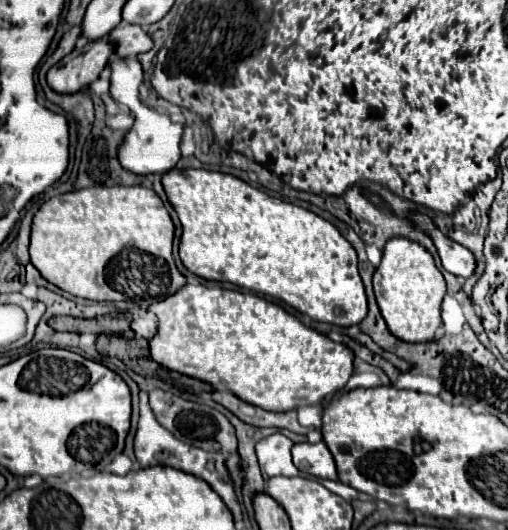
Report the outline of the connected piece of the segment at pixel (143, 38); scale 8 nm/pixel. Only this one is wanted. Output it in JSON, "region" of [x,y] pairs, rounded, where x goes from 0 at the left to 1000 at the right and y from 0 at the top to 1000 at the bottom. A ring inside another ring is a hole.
{"region":[[[236,43],[220,62],[217,74],[228,81],[232,108],[272,108],[276,100],[291,100],[303,89],[303,77],[283,62],[276,47]]]}

